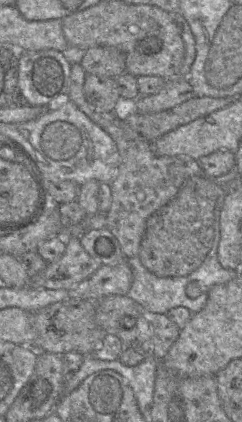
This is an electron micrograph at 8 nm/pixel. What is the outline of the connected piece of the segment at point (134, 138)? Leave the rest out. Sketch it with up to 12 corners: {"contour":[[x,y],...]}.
{"contour":[[72,64],[69,100],[114,140],[120,166],[106,228],[138,256],[148,218],[188,178],[189,156],[159,156],[114,112],[86,100]]}

